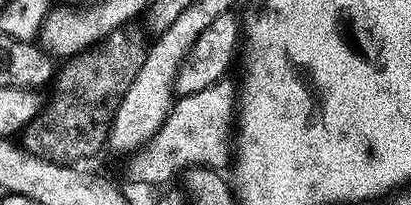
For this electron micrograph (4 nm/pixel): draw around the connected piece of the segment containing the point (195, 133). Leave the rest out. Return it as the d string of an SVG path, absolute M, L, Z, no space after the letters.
M230 79L196 91L196 95L178 97L157 136L141 149L133 150L126 161L126 177L134 185L162 185L179 176L184 168L206 165L225 170L232 147L232 122L236 117L236 85Z

